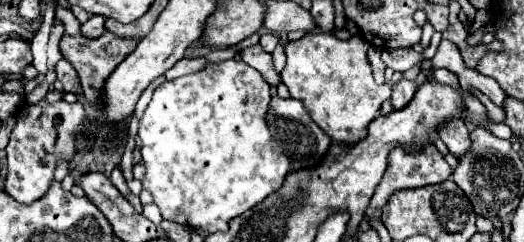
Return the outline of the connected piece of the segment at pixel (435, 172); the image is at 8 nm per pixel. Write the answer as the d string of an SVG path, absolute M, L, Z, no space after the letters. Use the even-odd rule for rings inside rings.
M431 144L427 146L427 150L423 150L423 154L419 156L409 156L405 154L403 150L393 150L391 152L391 160L389 160L389 166L385 170L385 176L383 180L379 182L379 186L375 188L375 194L367 206L367 212L365 216L367 218L377 218L381 220L381 212L383 212L383 206L387 204L387 200L391 198L391 194L403 190L403 188L419 188L419 186L429 186L429 184L439 184L439 182L445 182L447 178L451 176L451 168L447 164L447 160L439 154L439 150Z

